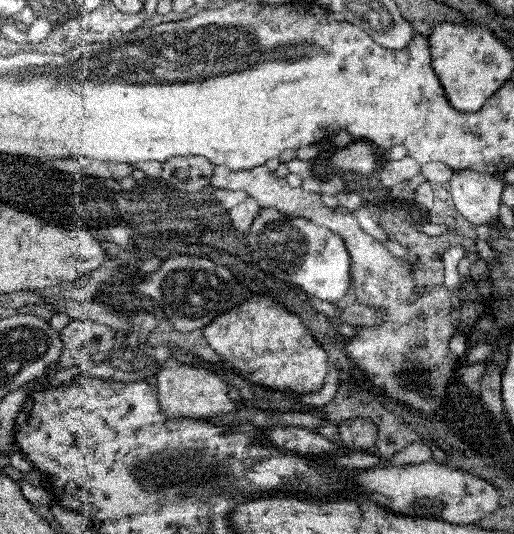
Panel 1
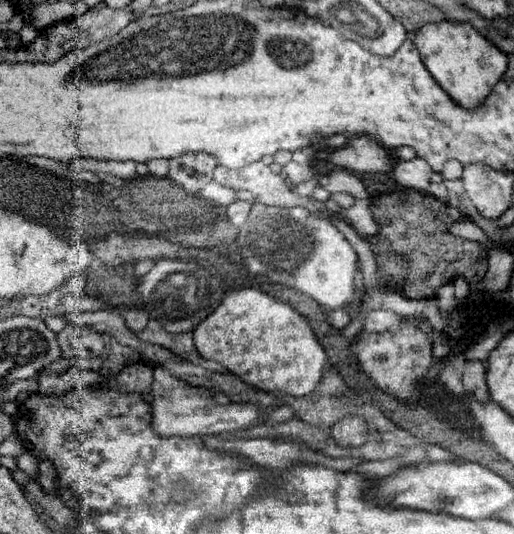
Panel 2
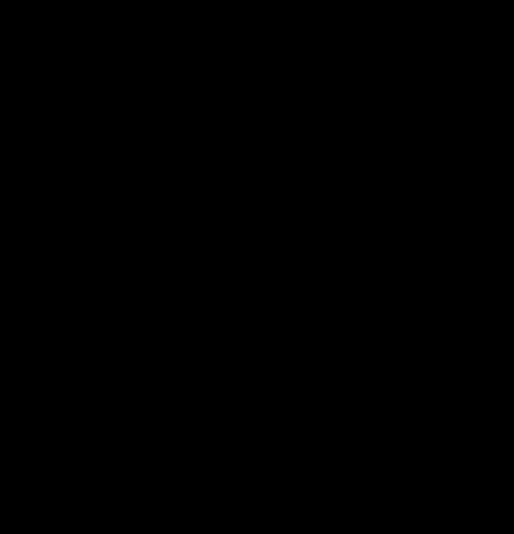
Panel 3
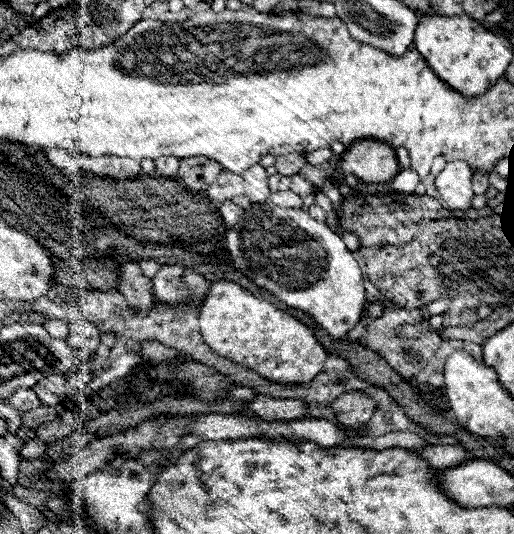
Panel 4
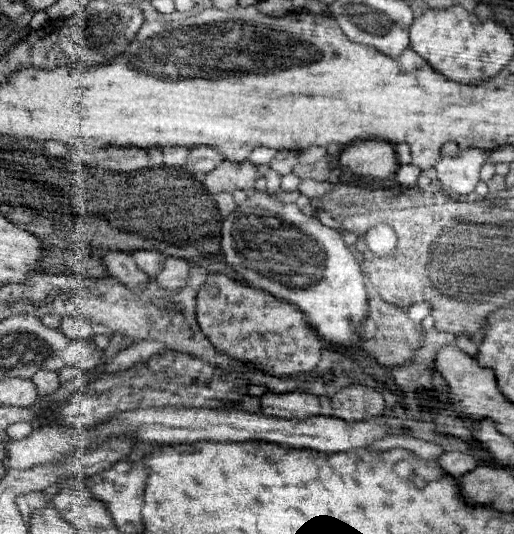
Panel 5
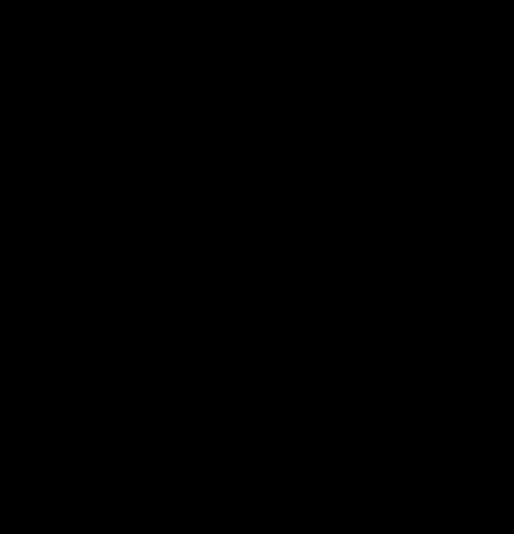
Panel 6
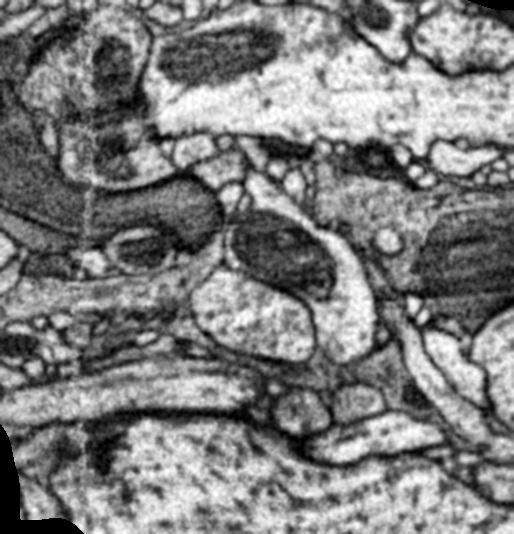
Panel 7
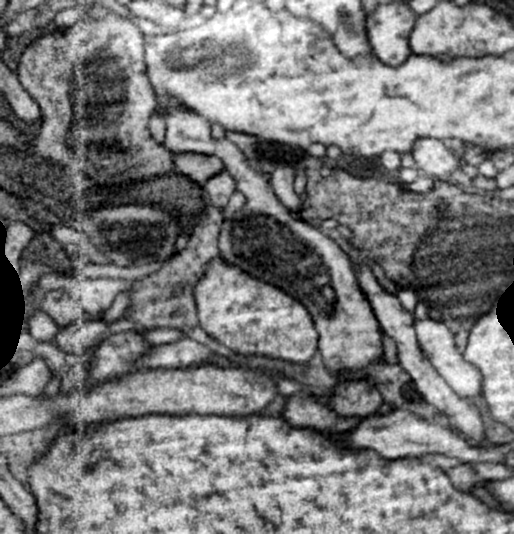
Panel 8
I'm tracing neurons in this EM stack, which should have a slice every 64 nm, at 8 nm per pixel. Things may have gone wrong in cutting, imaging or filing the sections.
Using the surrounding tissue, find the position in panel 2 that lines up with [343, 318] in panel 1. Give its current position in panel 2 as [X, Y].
[341, 316]

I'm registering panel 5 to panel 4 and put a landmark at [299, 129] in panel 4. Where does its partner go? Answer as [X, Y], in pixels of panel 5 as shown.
[295, 128]

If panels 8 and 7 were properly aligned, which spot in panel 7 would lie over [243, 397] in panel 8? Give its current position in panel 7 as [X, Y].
[239, 394]

